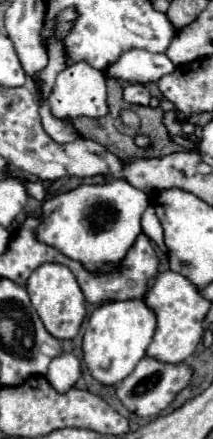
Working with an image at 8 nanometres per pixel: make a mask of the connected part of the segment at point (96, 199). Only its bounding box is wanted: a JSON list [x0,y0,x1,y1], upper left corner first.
[36,179,148,273]

